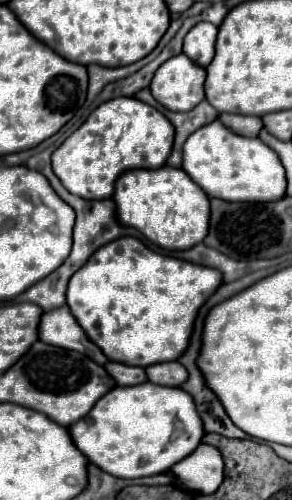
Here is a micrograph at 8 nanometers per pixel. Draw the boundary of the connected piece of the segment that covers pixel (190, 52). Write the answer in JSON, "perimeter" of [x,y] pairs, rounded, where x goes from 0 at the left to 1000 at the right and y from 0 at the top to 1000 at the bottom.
{"perimeter":[[[678,44],[630,76],[630,108],[685,132],[712,132],[733,116],[733,84],[747,56],[719,44]]]}

